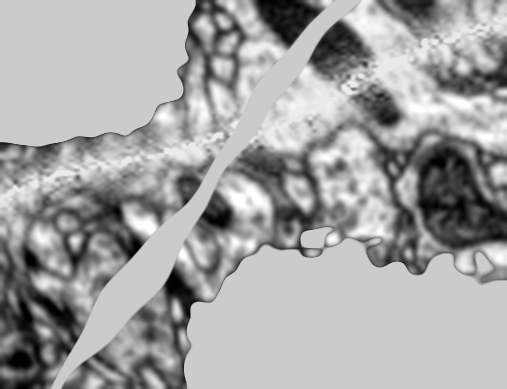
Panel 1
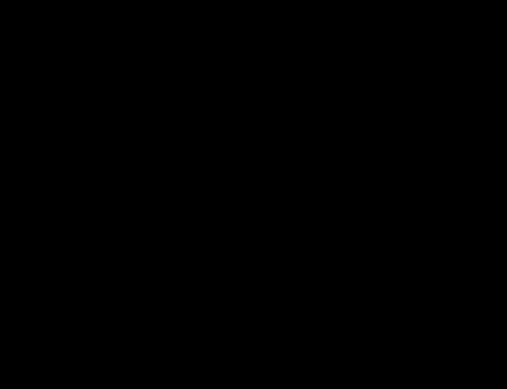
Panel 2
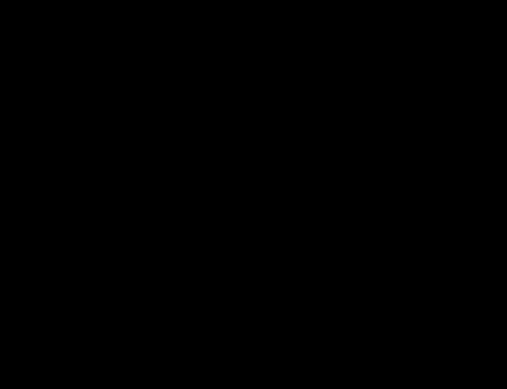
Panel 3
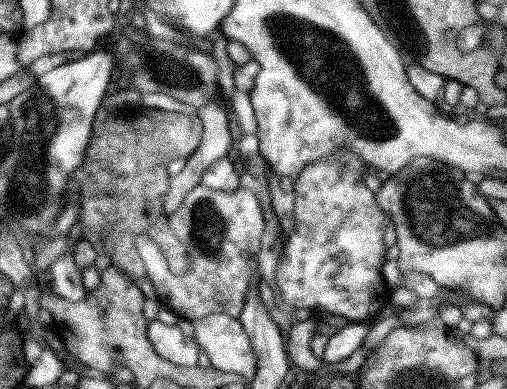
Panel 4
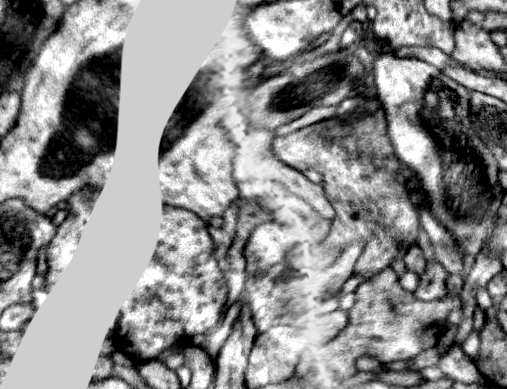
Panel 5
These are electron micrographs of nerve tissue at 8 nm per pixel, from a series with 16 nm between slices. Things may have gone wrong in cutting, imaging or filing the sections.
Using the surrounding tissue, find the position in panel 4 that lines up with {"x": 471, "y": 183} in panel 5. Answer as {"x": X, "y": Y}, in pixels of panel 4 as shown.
{"x": 21, "y": 190}

